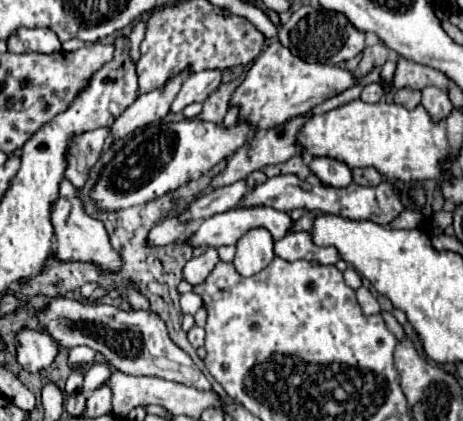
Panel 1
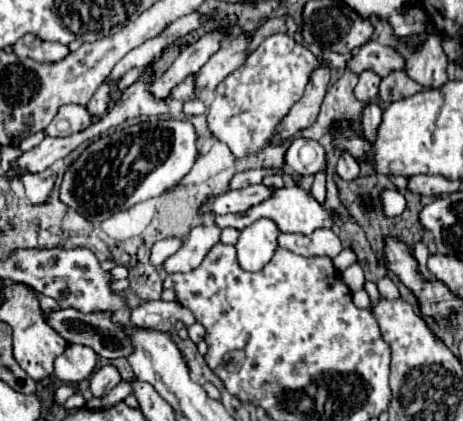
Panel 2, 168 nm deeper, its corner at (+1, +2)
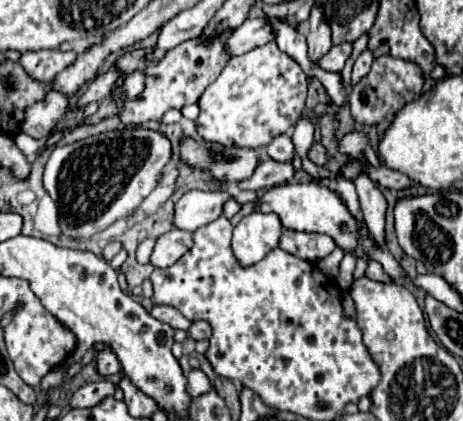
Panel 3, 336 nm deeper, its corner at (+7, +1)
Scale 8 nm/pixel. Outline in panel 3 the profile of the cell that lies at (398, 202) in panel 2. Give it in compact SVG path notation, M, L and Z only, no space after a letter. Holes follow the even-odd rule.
M360 174L356 180L356 192L360 198L360 208L364 214L364 222L368 226L368 236L374 242L374 246L384 246L386 232L384 232L384 214L386 214L386 200L376 188L376 184L366 176Z

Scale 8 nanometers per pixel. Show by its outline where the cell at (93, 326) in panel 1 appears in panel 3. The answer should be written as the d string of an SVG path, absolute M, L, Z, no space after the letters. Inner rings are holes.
M154 306L152 310L152 316L158 318L160 322L166 322L170 324L172 328L180 328L180 330L188 330L192 326L192 322L188 318L184 318L176 308L170 308L170 306Z

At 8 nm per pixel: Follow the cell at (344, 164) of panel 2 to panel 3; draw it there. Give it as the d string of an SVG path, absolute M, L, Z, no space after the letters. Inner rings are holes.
M314 142L312 144L312 150L308 152L308 158L314 162L314 164L318 164L318 166L324 166L326 164L326 148L320 144L320 142Z

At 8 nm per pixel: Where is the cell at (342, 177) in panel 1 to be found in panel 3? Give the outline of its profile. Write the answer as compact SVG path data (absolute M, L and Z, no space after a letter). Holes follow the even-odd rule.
M280 134L276 136L268 146L268 156L278 160L278 162L290 162L296 154L294 154L294 146L292 146L292 140L286 136L286 134Z

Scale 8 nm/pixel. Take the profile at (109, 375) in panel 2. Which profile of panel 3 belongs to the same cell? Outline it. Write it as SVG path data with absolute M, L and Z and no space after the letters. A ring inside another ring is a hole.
M106 346L104 350L98 352L98 356L96 356L96 364L98 364L98 372L104 374L104 376L116 374L116 372L120 370L120 360L118 360L118 356L112 352L110 346Z

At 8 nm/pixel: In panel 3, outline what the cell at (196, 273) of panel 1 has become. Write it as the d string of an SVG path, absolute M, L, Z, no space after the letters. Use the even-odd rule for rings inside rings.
M168 230L156 240L154 252L150 256L150 264L158 268L172 266L180 256L184 256L192 248L192 232L186 230Z

